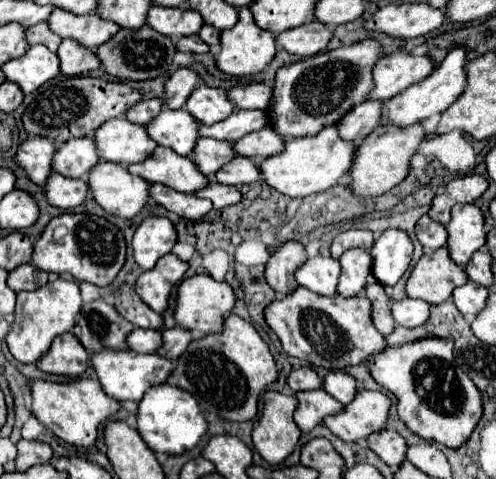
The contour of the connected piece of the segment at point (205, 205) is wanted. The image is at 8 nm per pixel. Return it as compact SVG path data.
M152 185L150 197L160 205L164 205L168 211L174 211L184 219L200 219L212 209L212 201L168 189L166 185Z

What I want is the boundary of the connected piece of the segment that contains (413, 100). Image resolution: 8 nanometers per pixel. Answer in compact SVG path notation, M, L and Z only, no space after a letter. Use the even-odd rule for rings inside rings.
M456 47L452 49L446 59L420 83L410 85L404 93L398 93L396 97L388 99L384 103L384 123L394 123L398 127L406 127L418 121L428 119L430 115L442 113L444 109L448 109L448 105L452 105L452 101L456 101L456 97L460 97L460 93L464 91L464 65L468 63L468 57L464 53L464 49Z

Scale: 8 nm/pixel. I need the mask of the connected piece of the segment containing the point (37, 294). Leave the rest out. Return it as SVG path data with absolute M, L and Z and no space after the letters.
M58 277L36 291L20 291L16 299L16 321L6 337L6 345L16 361L36 363L50 347L56 335L62 335L74 327L76 315L82 307L78 283L70 277Z

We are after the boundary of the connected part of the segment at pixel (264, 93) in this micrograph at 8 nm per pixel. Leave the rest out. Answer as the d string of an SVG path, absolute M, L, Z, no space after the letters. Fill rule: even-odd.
M248 83L236 85L228 91L236 109L266 109L272 101L272 83Z

